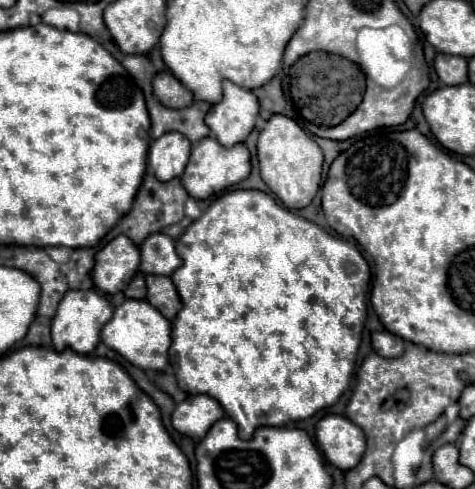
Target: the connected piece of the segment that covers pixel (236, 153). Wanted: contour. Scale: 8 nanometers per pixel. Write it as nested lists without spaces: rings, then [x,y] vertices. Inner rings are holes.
[[[205,137],[199,143],[195,143],[193,151],[191,151],[191,159],[185,167],[185,173],[181,175],[181,183],[185,185],[187,193],[193,199],[207,199],[211,196],[225,191],[231,185],[243,181],[251,171],[251,159],[249,159],[249,151],[243,143],[237,143],[233,147],[223,147],[217,143],[215,137]]]

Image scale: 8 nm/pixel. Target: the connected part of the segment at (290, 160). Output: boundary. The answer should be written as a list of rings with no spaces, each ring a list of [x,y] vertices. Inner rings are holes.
[[[273,115],[267,121],[257,139],[257,159],[261,179],[283,201],[287,209],[303,209],[313,201],[321,185],[323,153],[319,145],[291,117]]]

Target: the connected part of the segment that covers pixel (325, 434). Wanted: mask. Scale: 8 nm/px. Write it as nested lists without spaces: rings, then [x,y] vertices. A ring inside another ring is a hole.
[[[325,415],[315,427],[315,439],[326,461],[341,471],[353,469],[365,451],[363,431],[343,415]]]

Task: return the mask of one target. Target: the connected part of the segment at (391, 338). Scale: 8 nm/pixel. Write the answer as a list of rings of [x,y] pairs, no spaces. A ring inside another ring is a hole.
[[[375,331],[371,335],[371,343],[373,343],[373,349],[381,355],[381,357],[399,357],[403,353],[403,339],[389,333],[389,331]]]

